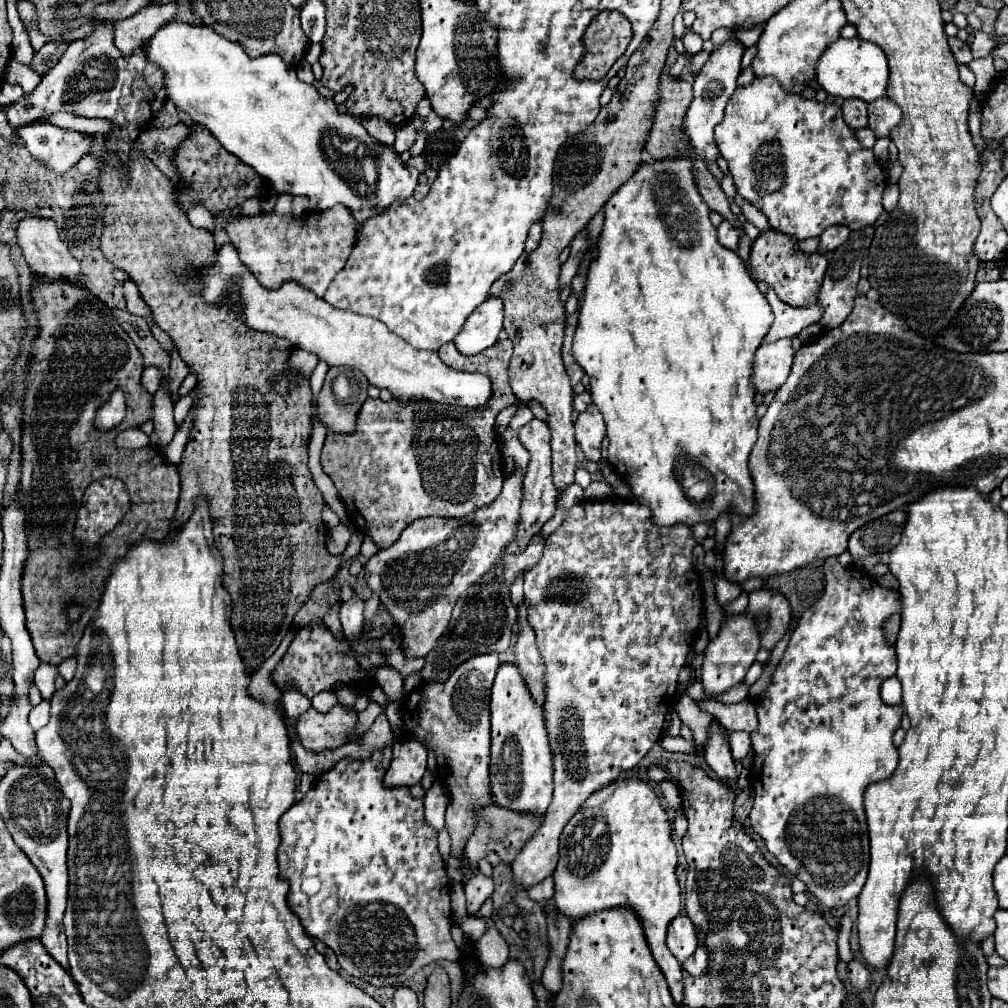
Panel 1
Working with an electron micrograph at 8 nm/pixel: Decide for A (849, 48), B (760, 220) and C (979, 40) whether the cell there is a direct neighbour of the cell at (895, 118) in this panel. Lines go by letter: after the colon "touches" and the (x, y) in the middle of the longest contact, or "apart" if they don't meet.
A: touches (876, 99)
B: apart
C: apart

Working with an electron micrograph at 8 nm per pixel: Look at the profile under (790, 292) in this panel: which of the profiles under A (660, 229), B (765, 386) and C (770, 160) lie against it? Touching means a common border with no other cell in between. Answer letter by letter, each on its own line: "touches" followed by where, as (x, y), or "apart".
A: touches (750, 273)
B: apart
C: touches (784, 232)

